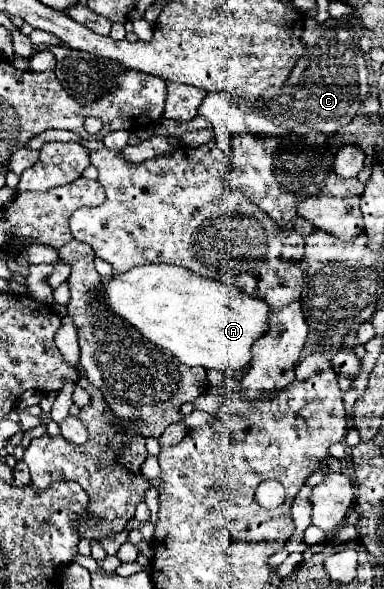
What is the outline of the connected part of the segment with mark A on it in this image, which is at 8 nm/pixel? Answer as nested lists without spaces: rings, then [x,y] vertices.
[[[147,264],[105,280],[103,300],[109,310],[139,328],[159,348],[175,354],[185,366],[237,372],[251,364],[251,348],[267,332],[269,306],[225,282],[199,278],[185,268]]]

